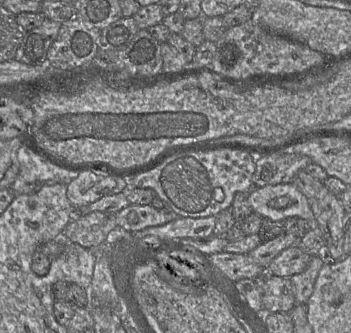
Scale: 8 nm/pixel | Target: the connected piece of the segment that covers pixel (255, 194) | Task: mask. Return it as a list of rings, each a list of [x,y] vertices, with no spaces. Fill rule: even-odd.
[[[291,182],[253,187],[248,196],[252,211],[264,219],[284,221],[298,217],[316,224],[308,198]]]

